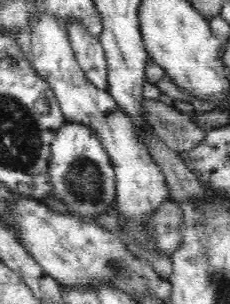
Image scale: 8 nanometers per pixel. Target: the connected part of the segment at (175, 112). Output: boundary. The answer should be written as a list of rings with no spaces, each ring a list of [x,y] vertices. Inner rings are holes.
[[[145,99],[145,118],[149,127],[169,149],[181,154],[203,143],[208,131],[195,124],[189,115],[159,100]]]

